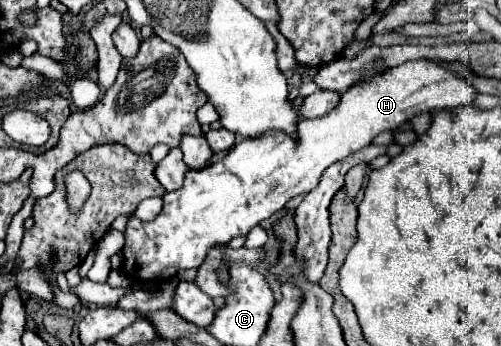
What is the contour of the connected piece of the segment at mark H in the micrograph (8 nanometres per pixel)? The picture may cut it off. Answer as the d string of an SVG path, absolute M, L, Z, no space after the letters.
M408 61L398 67L388 69L386 73L370 79L370 83L360 83L358 87L350 87L342 93L342 99L334 111L318 119L300 119L298 121L298 135L300 143L294 143L292 137L280 131L270 131L270 135L262 135L258 139L244 139L242 143L234 145L232 151L222 159L210 165L208 169L200 171L186 171L184 185L178 191L164 195L164 209L154 221L140 221L130 217L124 229L124 263L122 271L136 281L156 283L170 279L178 269L196 269L202 265L206 253L214 245L224 245L234 237L248 235L248 231L258 225L260 221L268 219L276 211L284 207L292 197L300 193L308 193L318 185L318 179L326 167L344 159L346 155L366 147L380 131L398 129L400 123L410 121L414 115L422 111L434 109L452 109L460 105L470 105L470 101L478 95L478 91L462 77L452 73L450 69L442 67L438 61Z

